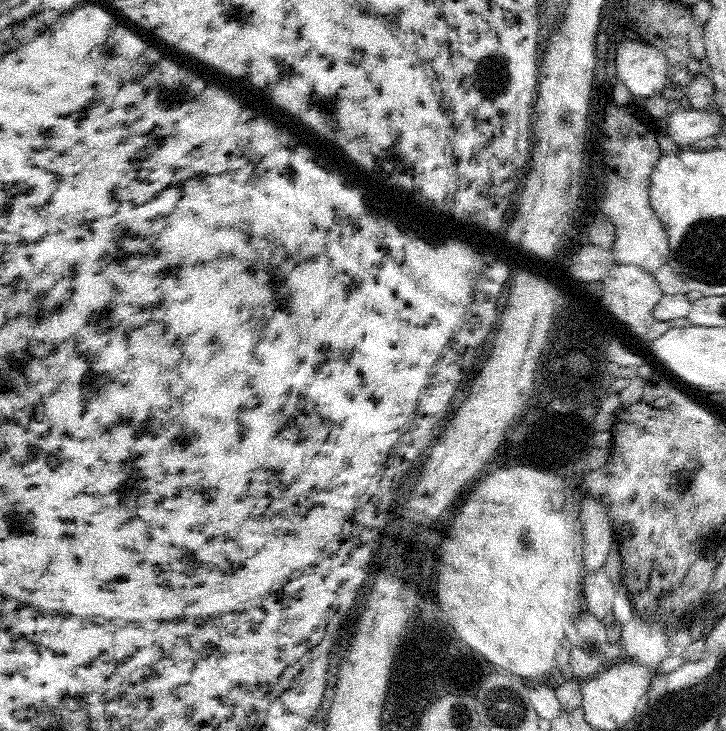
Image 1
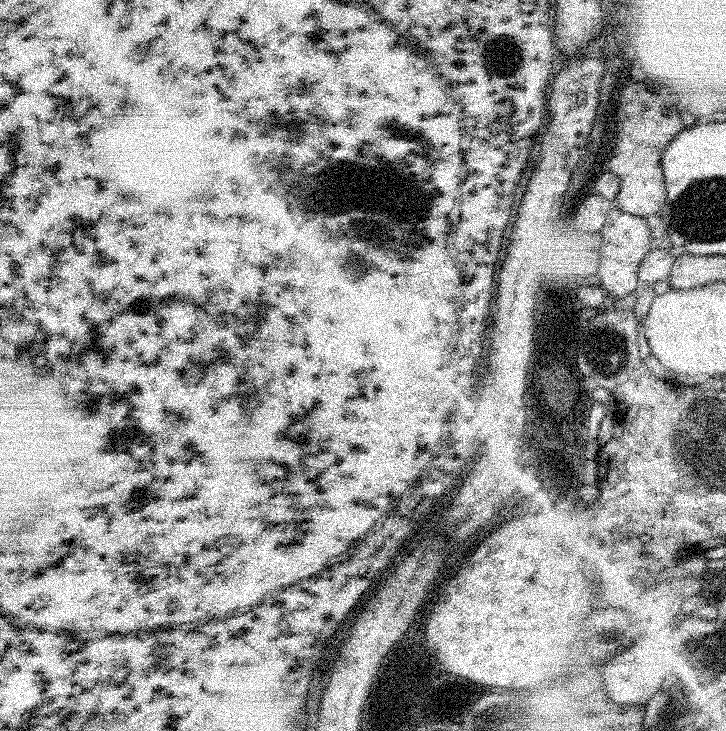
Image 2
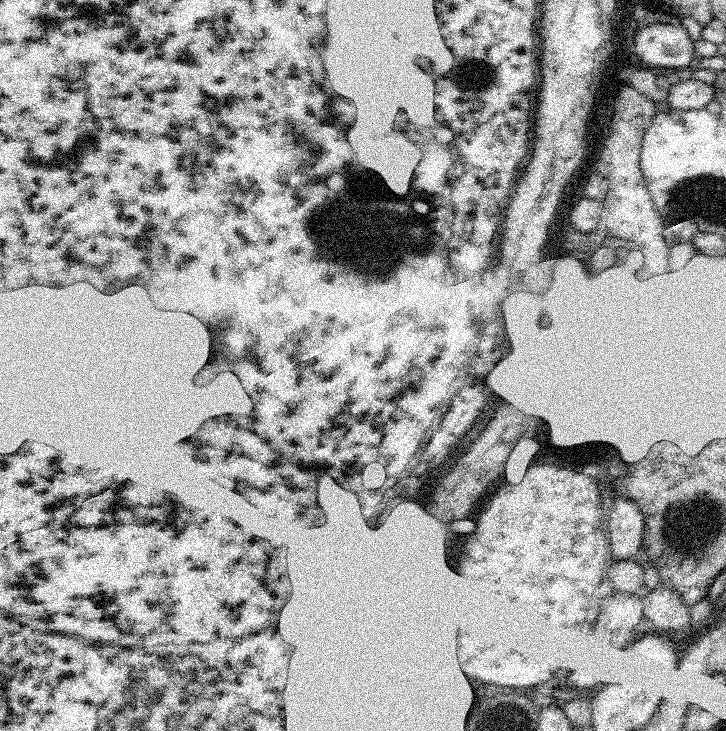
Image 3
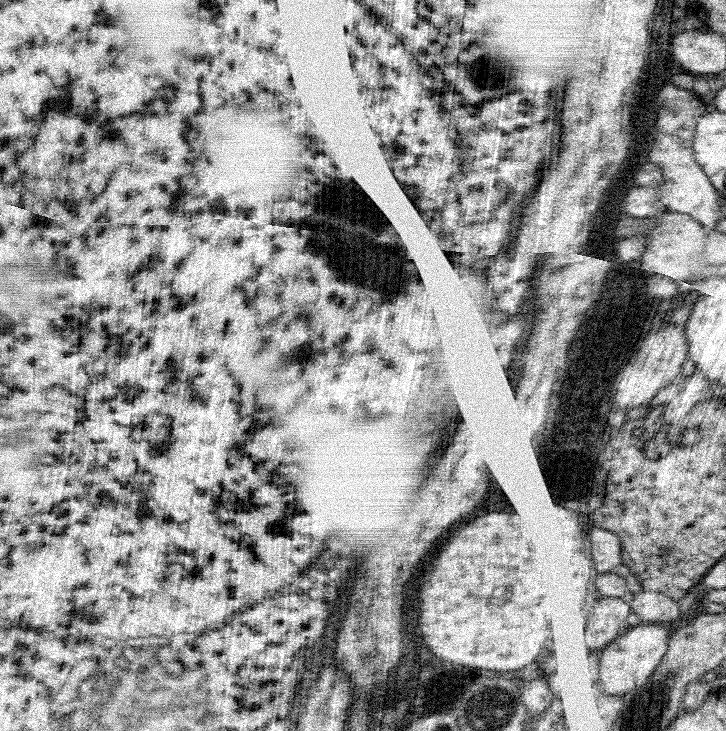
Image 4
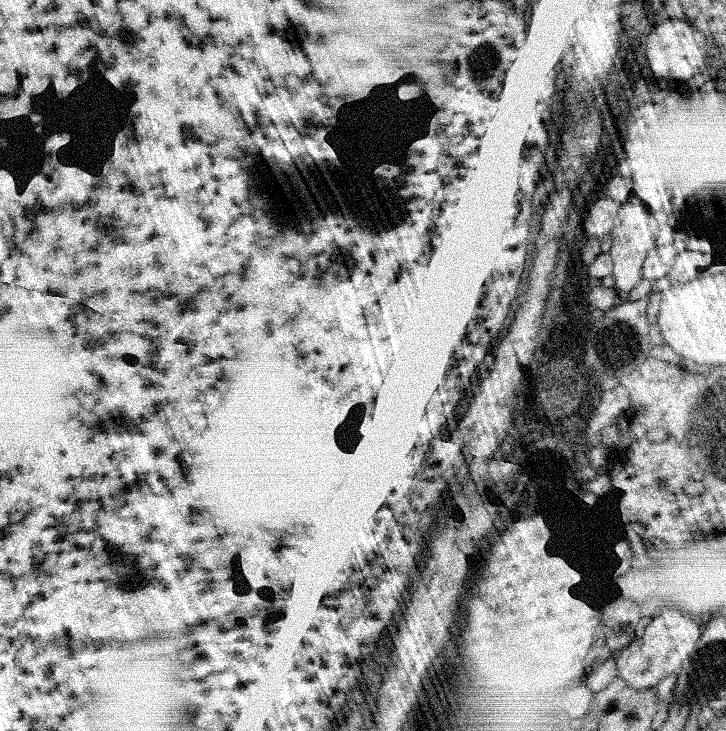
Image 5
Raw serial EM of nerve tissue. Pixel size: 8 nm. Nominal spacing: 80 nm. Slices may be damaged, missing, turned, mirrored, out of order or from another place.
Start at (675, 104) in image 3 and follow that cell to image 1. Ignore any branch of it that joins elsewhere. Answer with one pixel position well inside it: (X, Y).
(683, 127)

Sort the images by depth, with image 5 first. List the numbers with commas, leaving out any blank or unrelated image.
5, 2, 1, 4, 3

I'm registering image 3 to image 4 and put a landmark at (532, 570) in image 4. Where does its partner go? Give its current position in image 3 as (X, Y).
(571, 537)

